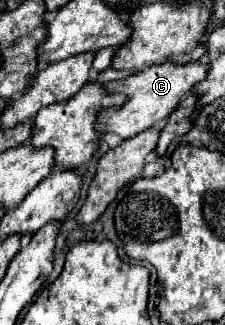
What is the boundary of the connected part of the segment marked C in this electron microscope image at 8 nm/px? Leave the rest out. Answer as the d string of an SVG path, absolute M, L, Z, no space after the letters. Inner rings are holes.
M195 61L195 63L185 63L185 65L161 63L161 65L145 67L145 69L137 71L137 73L133 73L127 79L105 83L105 89L109 93L125 93L129 99L119 109L105 109L99 115L97 131L101 135L105 135L107 131L113 131L121 139L129 139L129 137L133 137L133 135L137 135L137 133L141 133L141 131L145 131L149 127L155 127L159 121L167 119L169 113L173 113L177 109L181 97L191 87L195 87L199 81L203 81L207 77L207 71L209 71L209 65L205 61Z

